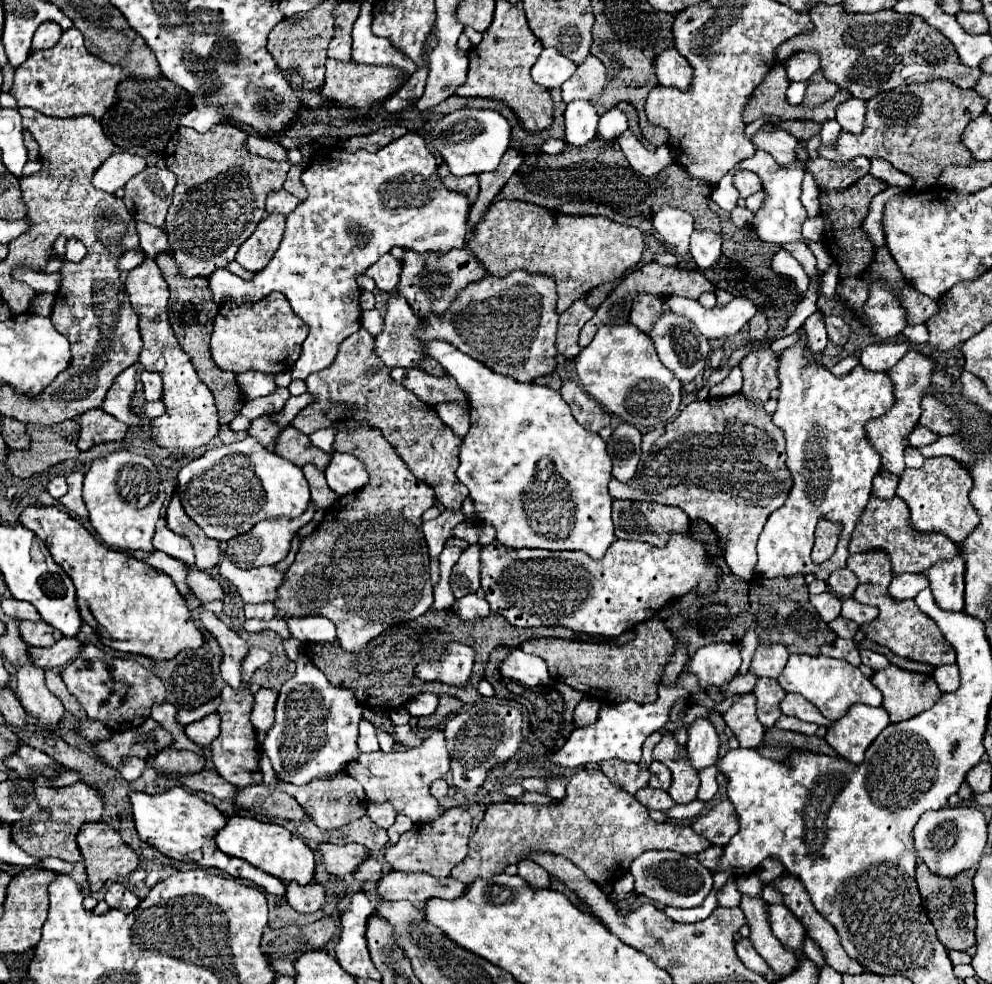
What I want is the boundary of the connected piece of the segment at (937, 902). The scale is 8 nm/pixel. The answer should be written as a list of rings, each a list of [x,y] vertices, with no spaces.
[[[920,863],[918,869],[916,869],[916,883],[918,883],[920,895],[922,895],[922,903],[926,907],[926,913],[930,917],[932,925],[938,931],[940,943],[946,949],[966,951],[966,949],[974,947],[974,943],[976,943],[976,939],[974,939],[976,919],[974,919],[974,887],[972,887],[972,877],[974,877],[974,869],[962,871],[960,875],[956,875],[956,879],[944,879],[944,877],[932,875],[924,863]]]

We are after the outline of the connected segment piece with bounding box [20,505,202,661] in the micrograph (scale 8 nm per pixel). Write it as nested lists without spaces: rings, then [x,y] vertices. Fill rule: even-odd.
[[[54,505],[24,507],[20,525],[34,531],[46,543],[54,561],[68,573],[76,587],[80,617],[94,627],[104,645],[160,661],[176,657],[182,649],[202,645],[202,633],[190,619],[186,601],[168,575],[134,559],[126,551],[116,551],[96,541],[88,529]]]

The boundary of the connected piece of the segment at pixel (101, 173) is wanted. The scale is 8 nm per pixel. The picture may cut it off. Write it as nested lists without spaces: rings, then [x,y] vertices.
[[[112,153],[92,175],[92,185],[100,191],[114,193],[146,167],[146,159],[130,153]]]

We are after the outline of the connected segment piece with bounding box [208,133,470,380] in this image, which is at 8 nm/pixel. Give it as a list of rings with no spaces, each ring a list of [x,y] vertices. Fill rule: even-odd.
[[[416,133],[412,135],[406,135],[406,137],[400,137],[396,141],[392,141],[388,147],[376,151],[376,153],[368,153],[364,149],[356,151],[356,153],[346,153],[346,151],[320,151],[318,155],[312,157],[308,169],[304,171],[304,187],[308,189],[308,199],[304,203],[300,203],[292,215],[288,215],[286,219],[286,231],[284,231],[284,237],[280,241],[280,247],[278,251],[274,253],[272,261],[258,273],[254,273],[252,279],[242,279],[242,277],[236,277],[234,273],[226,271],[226,269],[220,269],[220,271],[214,271],[214,275],[208,277],[208,291],[212,293],[214,301],[218,305],[224,305],[224,303],[250,303],[250,301],[260,301],[262,297],[266,297],[270,291],[278,291],[282,295],[286,295],[286,299],[290,301],[294,313],[308,325],[308,337],[306,341],[302,343],[302,352],[299,359],[296,361],[293,367],[293,376],[297,376],[300,380],[305,380],[310,374],[321,371],[328,367],[336,353],[338,353],[338,345],[348,337],[352,335],[358,327],[361,327],[361,315],[362,309],[359,303],[360,289],[356,285],[356,275],[364,273],[372,263],[376,263],[384,253],[388,253],[392,247],[402,247],[402,249],[414,249],[418,253],[424,253],[424,251],[438,251],[438,253],[444,253],[444,251],[450,251],[454,247],[464,247],[464,239],[466,239],[466,221],[468,221],[468,213],[470,213],[470,201],[464,193],[458,193],[458,191],[448,191],[442,183],[442,179],[438,177],[438,165],[436,165],[436,159],[434,155],[430,153],[430,149],[426,149],[426,141],[420,139]]]

